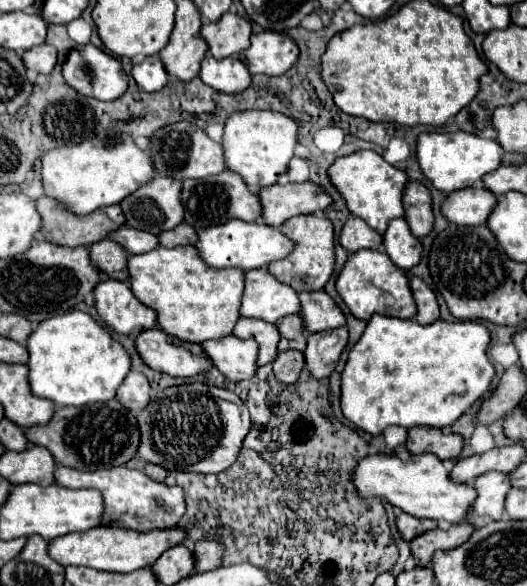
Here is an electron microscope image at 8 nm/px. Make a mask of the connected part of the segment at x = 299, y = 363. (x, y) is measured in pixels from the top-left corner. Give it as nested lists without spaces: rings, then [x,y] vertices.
[[[298,350],[280,352],[278,358],[272,362],[272,366],[274,366],[274,376],[280,382],[292,384],[292,382],[296,382],[300,372],[304,370],[304,354]]]

